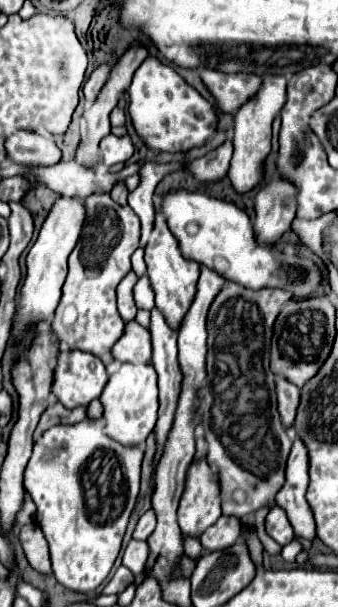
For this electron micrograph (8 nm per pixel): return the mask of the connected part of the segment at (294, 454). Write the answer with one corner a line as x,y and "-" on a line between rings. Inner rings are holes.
295,438
289,460
287,460
285,484
277,492
275,504
287,512
287,518
289,518
297,536
313,540
315,538
315,522
313,522
313,514
311,514
311,508
305,498
305,492
309,486
307,468
309,468
307,448
299,438

